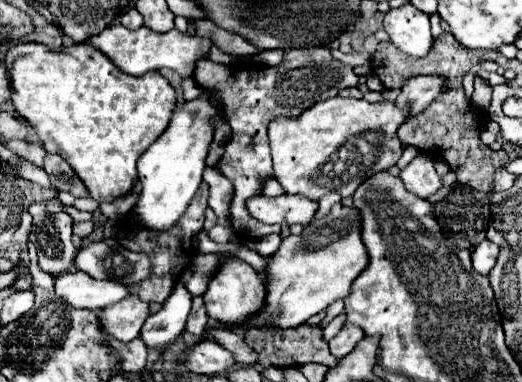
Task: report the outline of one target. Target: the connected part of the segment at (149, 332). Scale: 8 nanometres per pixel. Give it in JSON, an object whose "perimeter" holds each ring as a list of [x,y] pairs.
{"perimeter":[[[184,286],[178,288],[178,292],[172,292],[162,309],[150,315],[156,316],[156,320],[146,321],[144,324],[140,332],[142,342],[154,350],[164,350],[170,344],[174,344],[176,338],[184,332],[186,316],[190,312],[190,302],[192,296]]]}

